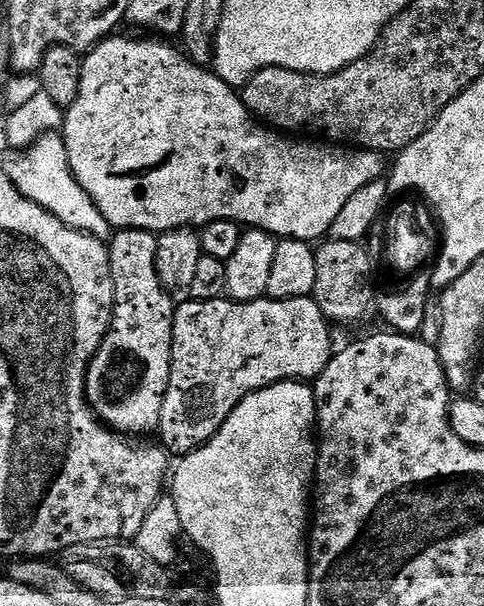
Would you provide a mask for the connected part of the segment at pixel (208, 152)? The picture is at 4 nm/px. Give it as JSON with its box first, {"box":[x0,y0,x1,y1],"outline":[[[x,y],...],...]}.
{"box":[61,36,389,243],"outline":[[[119,36],[104,37],[83,57],[81,91],[77,91],[77,99],[66,109],[61,128],[61,136],[77,183],[81,183],[81,187],[91,196],[93,203],[97,203],[101,215],[105,215],[105,219],[116,230],[144,229],[158,235],[168,233],[170,229],[202,227],[217,219],[229,219],[239,222],[244,227],[264,229],[276,239],[315,243],[330,234],[333,219],[337,219],[341,207],[345,207],[345,203],[349,203],[349,199],[353,199],[357,191],[371,182],[380,180],[386,174],[389,161],[384,153],[320,143],[315,139],[296,139],[260,123],[245,107],[242,96],[232,86],[225,84],[218,73],[196,65],[186,53],[176,46],[175,50],[166,40],[134,41],[131,37]]]}

